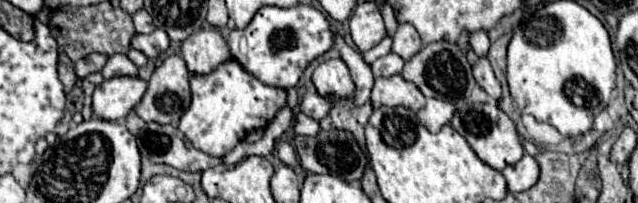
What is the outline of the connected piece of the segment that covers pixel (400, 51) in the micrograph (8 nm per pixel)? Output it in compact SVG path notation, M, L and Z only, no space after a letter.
M398 24L398 30L394 34L392 52L396 52L400 58L408 60L422 48L422 40L412 24Z

